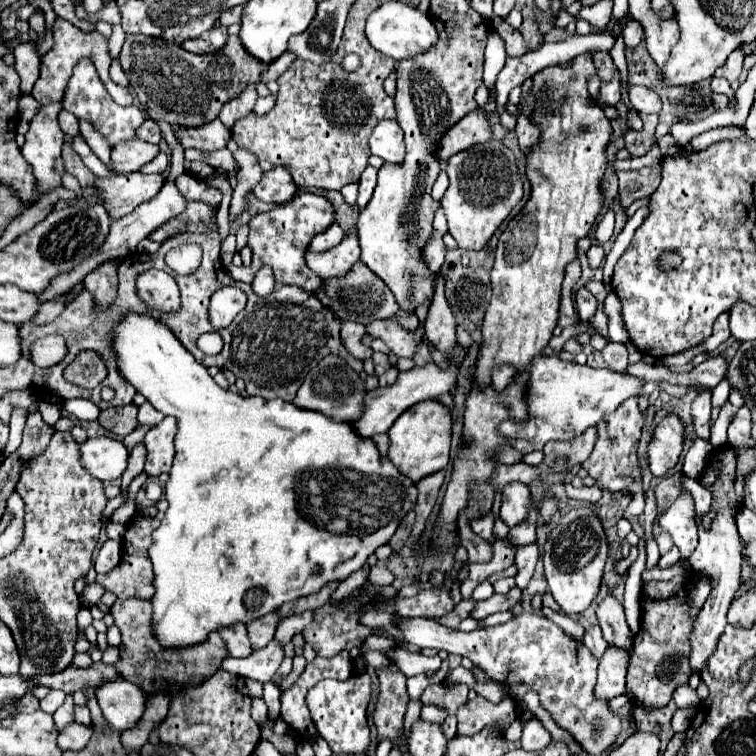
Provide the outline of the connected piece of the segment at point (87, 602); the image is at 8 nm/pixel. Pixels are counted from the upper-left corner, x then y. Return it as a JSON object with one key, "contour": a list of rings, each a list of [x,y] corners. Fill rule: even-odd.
{"contour":[[[92,582],[84,588],[84,592],[80,594],[80,600],[82,600],[84,606],[94,606],[94,604],[100,602],[102,594],[104,594],[104,588],[98,582]]]}

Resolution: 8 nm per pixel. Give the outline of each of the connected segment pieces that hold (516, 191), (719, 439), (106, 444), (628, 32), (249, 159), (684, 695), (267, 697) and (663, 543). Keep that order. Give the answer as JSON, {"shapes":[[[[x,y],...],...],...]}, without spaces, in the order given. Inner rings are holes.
{"shapes":[[[[490,140],[448,158],[446,174],[450,178],[450,186],[440,204],[448,220],[448,232],[458,242],[458,248],[482,250],[524,196],[516,156],[502,142]]],[[[727,401],[719,413],[717,420],[710,428],[710,443],[713,447],[719,447],[727,442],[727,429],[731,422],[731,416],[738,411],[738,408],[732,408]]],[[[94,436],[80,444],[82,466],[98,480],[112,482],[122,476],[128,466],[126,446],[110,436]]],[[[630,18],[622,30],[622,38],[624,38],[624,44],[628,50],[634,50],[642,40],[644,40],[644,28],[634,20]]],[[[238,148],[232,156],[234,156],[236,166],[238,166],[238,172],[236,172],[238,186],[234,188],[234,194],[232,194],[230,218],[240,218],[240,214],[246,210],[248,194],[252,192],[252,188],[262,178],[262,170],[260,170],[260,166],[256,162],[256,156],[246,148]]],[[[688,683],[678,686],[673,693],[673,698],[677,708],[696,707],[700,703],[696,690],[692,689]]],[[[272,682],[264,684],[264,702],[268,706],[268,718],[276,722],[280,718],[280,688]]],[[[656,516],[656,520],[654,520],[654,536],[656,536],[656,540],[658,540],[660,554],[666,554],[666,552],[674,546],[672,536],[670,536],[662,526],[660,526],[660,516]]]]}

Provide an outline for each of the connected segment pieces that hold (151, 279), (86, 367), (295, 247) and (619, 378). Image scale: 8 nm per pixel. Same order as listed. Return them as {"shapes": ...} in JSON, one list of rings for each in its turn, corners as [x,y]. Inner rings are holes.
{"shapes":[[[[146,270],[144,274],[140,274],[138,282],[138,294],[140,298],[156,310],[178,310],[180,308],[180,292],[178,286],[174,282],[174,278],[170,278],[166,272],[160,270]]],[[[80,352],[70,366],[64,370],[64,378],[80,388],[98,386],[106,378],[104,362],[94,352]]],[[[298,192],[290,202],[282,204],[282,208],[274,208],[270,212],[262,212],[250,220],[250,238],[248,246],[252,248],[252,264],[250,266],[234,266],[230,264],[227,272],[236,281],[251,284],[254,274],[262,266],[272,266],[276,282],[280,284],[296,284],[312,294],[316,294],[322,285],[322,279],[312,270],[308,270],[304,260],[304,250],[310,246],[310,240],[316,232],[326,230],[334,222],[332,204],[316,194]]],[[[544,354],[532,360],[526,386],[528,422],[512,422],[508,418],[498,426],[500,436],[508,438],[508,444],[518,452],[542,450],[550,440],[572,440],[580,436],[588,426],[594,426],[604,414],[620,406],[620,402],[630,396],[638,396],[644,382],[636,376],[624,376],[608,368],[580,366],[564,362],[558,356]]]]}

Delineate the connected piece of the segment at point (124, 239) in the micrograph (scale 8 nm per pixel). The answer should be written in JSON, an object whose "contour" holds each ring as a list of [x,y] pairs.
{"contour":[[[166,180],[164,186],[162,186],[162,190],[160,190],[152,200],[140,204],[136,210],[132,210],[132,214],[126,214],[126,216],[120,218],[120,220],[112,220],[112,230],[110,230],[104,246],[100,246],[100,250],[96,250],[96,254],[92,254],[92,258],[80,262],[80,266],[76,266],[76,270],[72,270],[72,274],[60,274],[60,278],[56,278],[56,282],[52,282],[52,286],[48,286],[48,290],[44,290],[44,294],[38,294],[40,302],[48,302],[48,298],[56,298],[56,294],[66,294],[72,286],[76,286],[76,282],[82,282],[84,276],[86,276],[88,272],[92,272],[96,266],[100,266],[102,262],[106,262],[106,260],[110,260],[110,258],[114,258],[114,256],[124,258],[124,256],[132,254],[142,238],[146,238],[152,230],[156,230],[156,228],[158,228],[160,224],[164,224],[168,218],[178,216],[184,208],[186,208],[186,200],[180,196],[180,192],[176,190],[174,182],[172,182],[172,180]]]}

